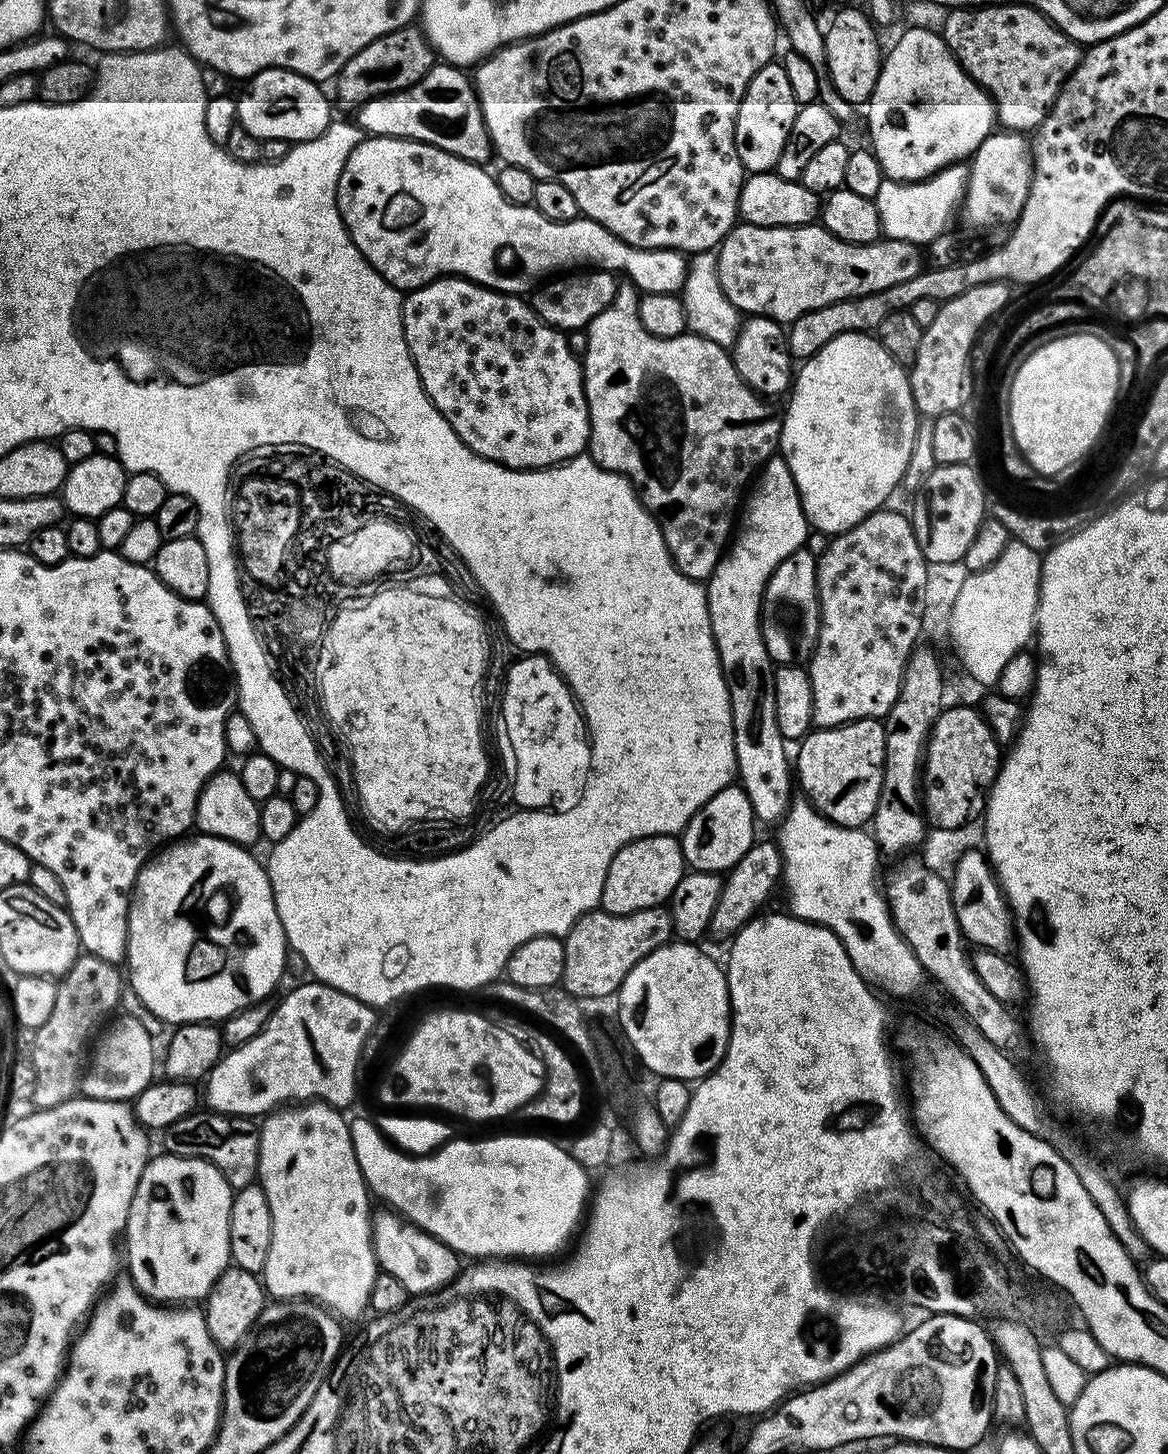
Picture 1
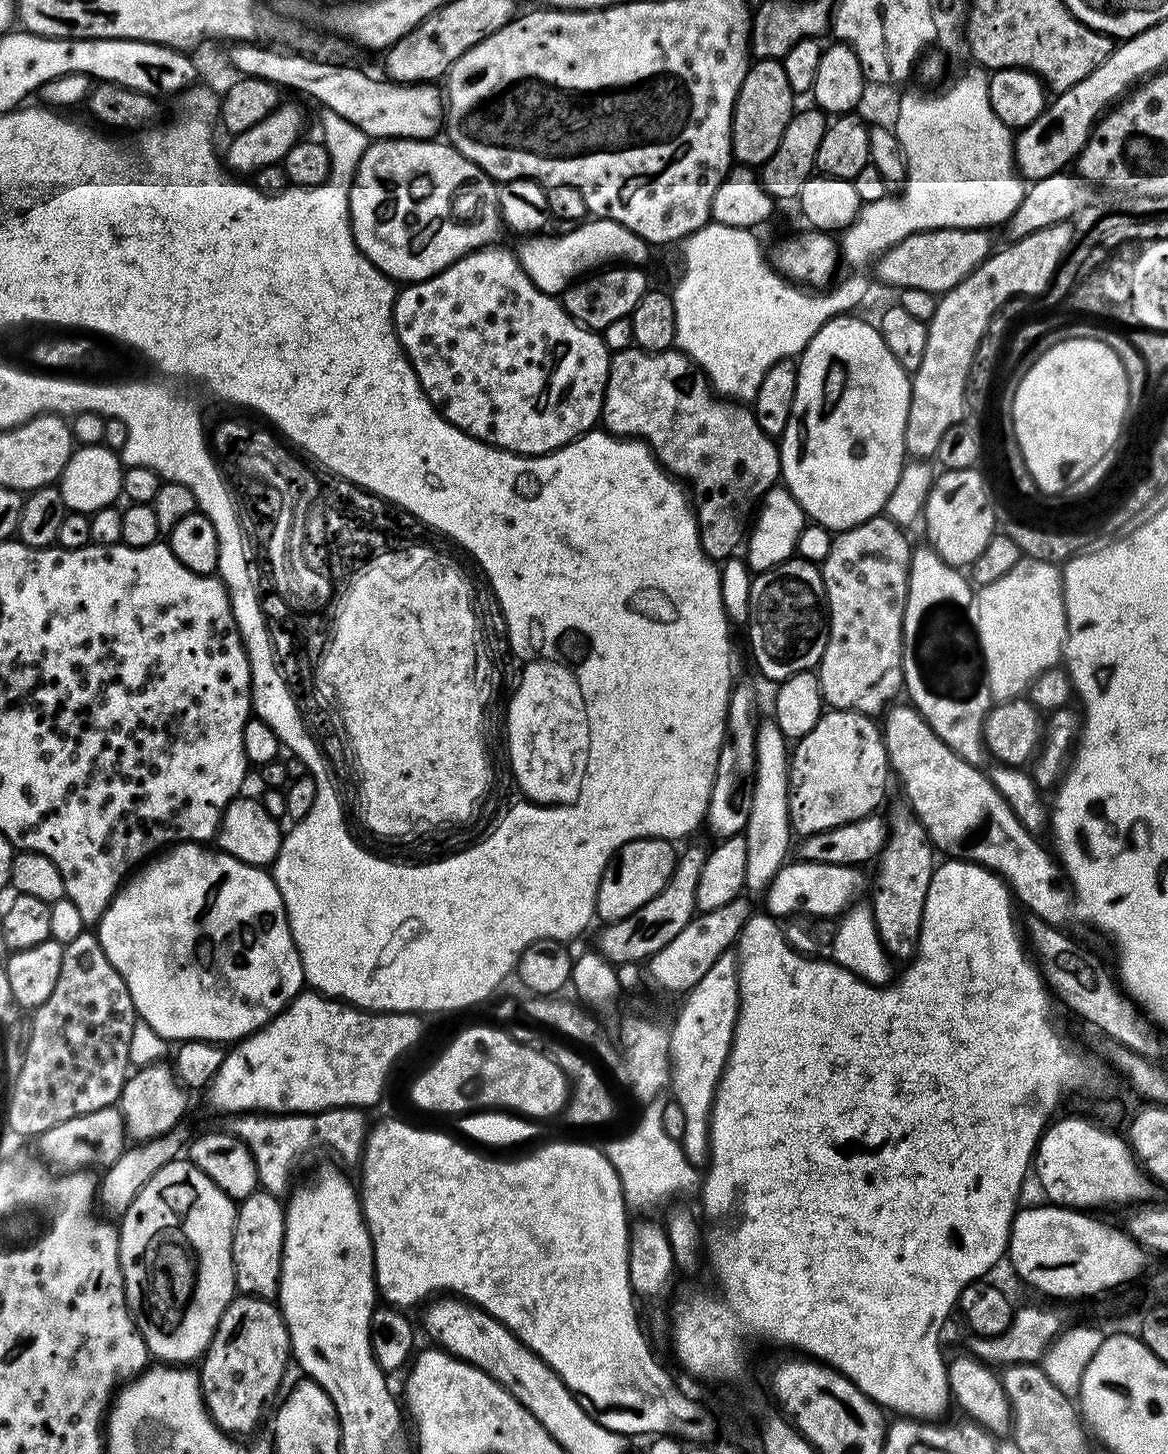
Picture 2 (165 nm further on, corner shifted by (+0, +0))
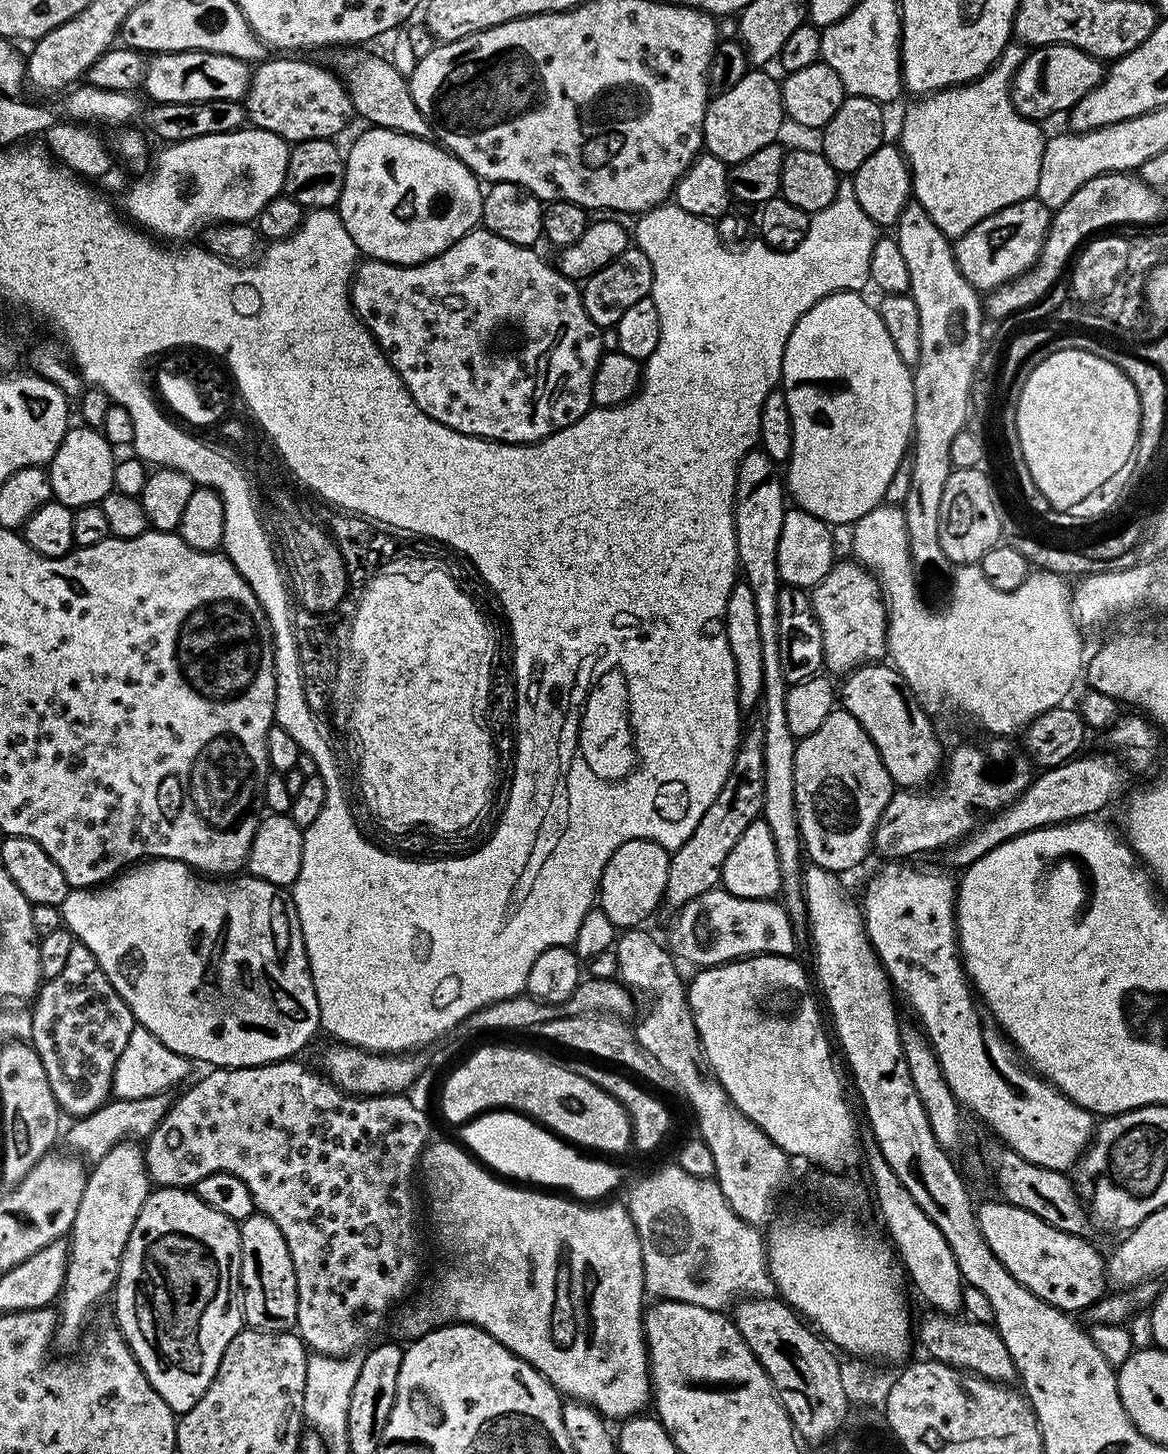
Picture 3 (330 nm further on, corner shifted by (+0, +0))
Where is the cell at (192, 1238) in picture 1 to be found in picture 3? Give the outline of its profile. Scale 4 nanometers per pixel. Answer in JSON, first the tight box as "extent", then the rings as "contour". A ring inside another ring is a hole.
{"extent":[115,1187,246,1412],"contour":[[[162,1187],[149,1191],[122,1254],[115,1296],[115,1327],[123,1334],[138,1366],[142,1366],[150,1386],[162,1394],[173,1412],[190,1411],[206,1394],[226,1346],[246,1324],[240,1290],[239,1223],[200,1200],[195,1191]]]}

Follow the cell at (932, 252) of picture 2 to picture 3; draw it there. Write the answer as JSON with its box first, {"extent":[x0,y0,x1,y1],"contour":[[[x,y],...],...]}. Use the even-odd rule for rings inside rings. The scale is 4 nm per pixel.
{"extent":[955,198,1050,294],"contour":[[[1033,198],[1014,202],[1010,207],[982,218],[982,222],[966,230],[966,234],[955,237],[956,264],[966,282],[970,282],[977,292],[988,294],[1029,271],[1043,250],[1049,219],[1050,209],[1042,201]]]}

